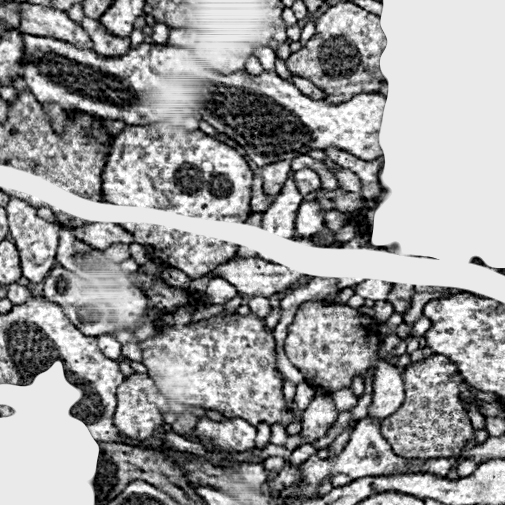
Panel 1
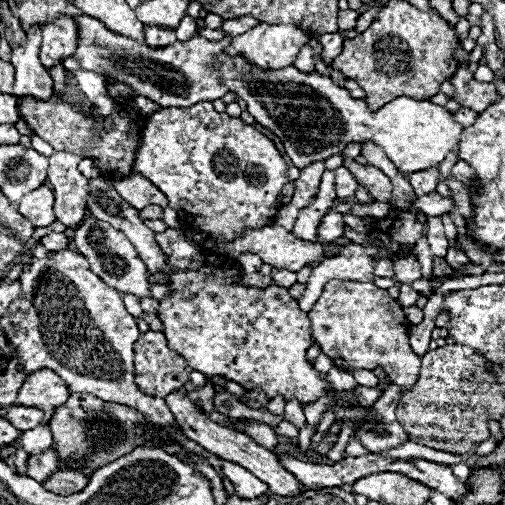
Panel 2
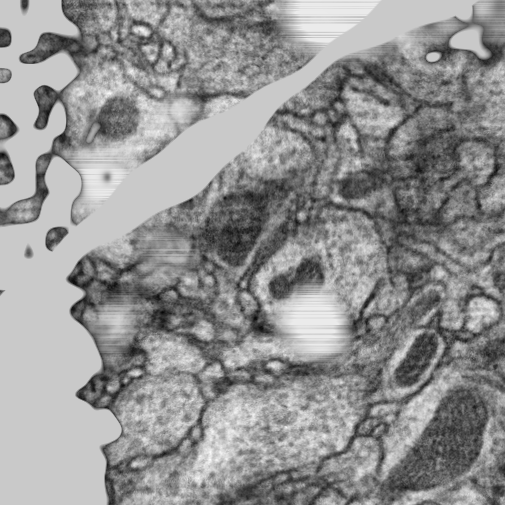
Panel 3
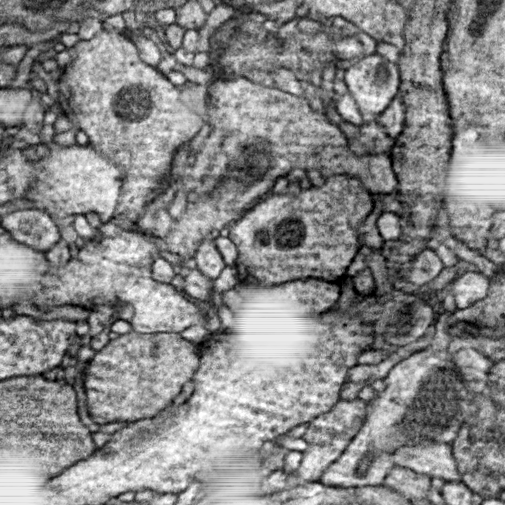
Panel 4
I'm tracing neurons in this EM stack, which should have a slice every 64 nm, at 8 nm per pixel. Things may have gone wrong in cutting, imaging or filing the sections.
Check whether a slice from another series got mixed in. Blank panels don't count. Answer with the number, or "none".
none

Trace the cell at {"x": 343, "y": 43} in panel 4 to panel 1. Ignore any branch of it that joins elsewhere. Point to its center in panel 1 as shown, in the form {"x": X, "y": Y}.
{"x": 96, "y": 4}

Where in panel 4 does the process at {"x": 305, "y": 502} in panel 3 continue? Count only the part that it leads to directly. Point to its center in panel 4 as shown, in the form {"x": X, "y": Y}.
{"x": 276, "y": 482}

